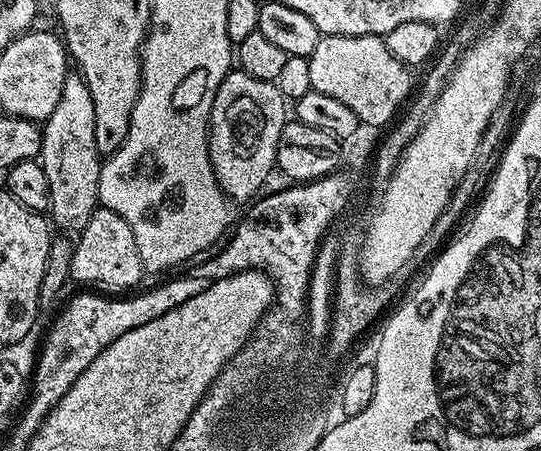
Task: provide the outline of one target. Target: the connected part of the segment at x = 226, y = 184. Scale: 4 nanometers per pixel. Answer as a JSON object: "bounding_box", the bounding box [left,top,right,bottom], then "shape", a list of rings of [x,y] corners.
{"bounding_box":[208,70,286,201],"shape":[[[239,70],[229,71],[218,86],[208,119],[208,153],[216,180],[229,201],[251,201],[274,172],[278,138],[286,123],[284,105],[286,99],[276,82],[250,78]]]}

